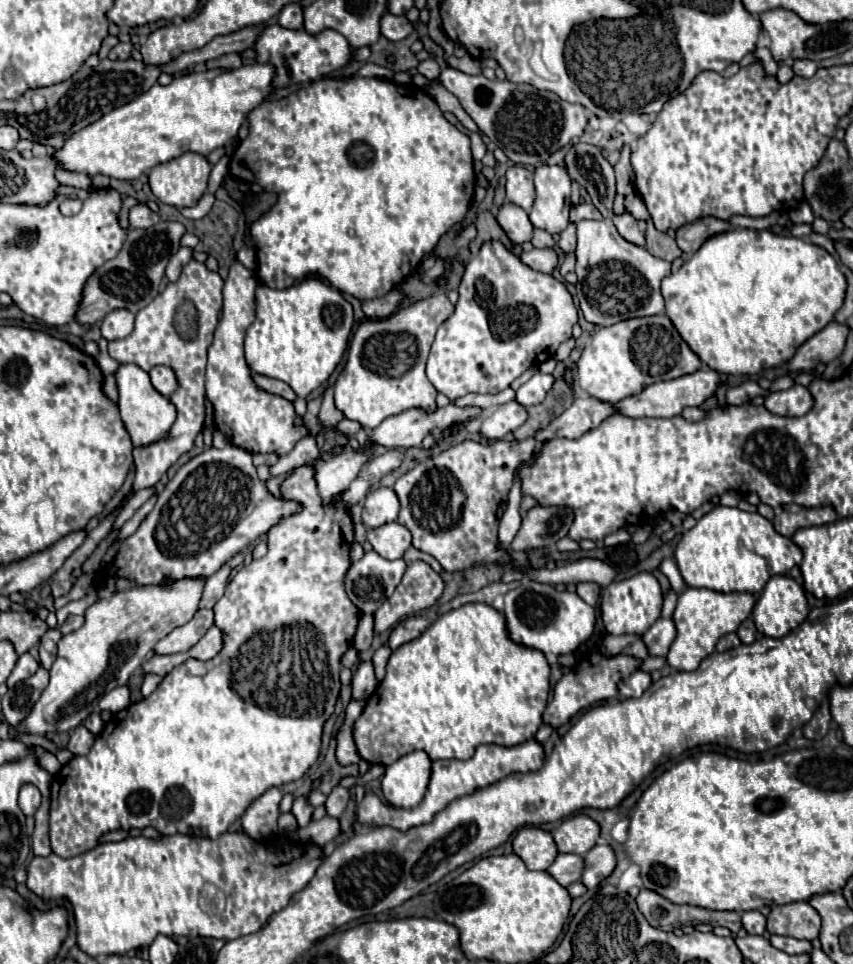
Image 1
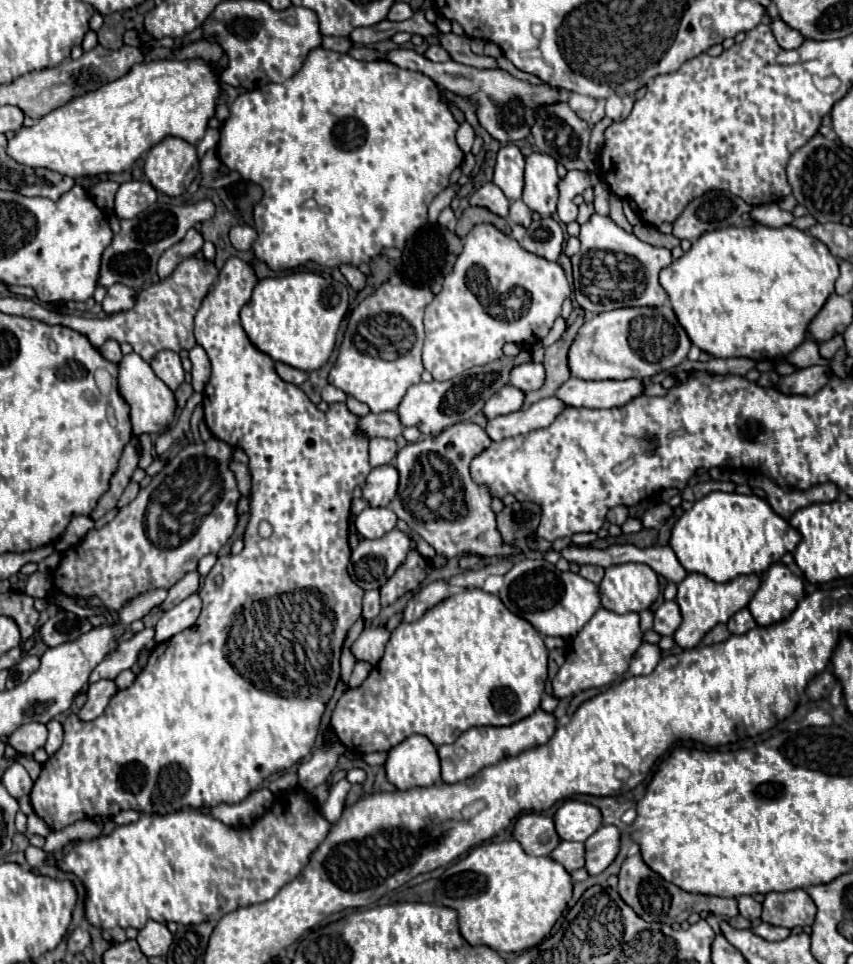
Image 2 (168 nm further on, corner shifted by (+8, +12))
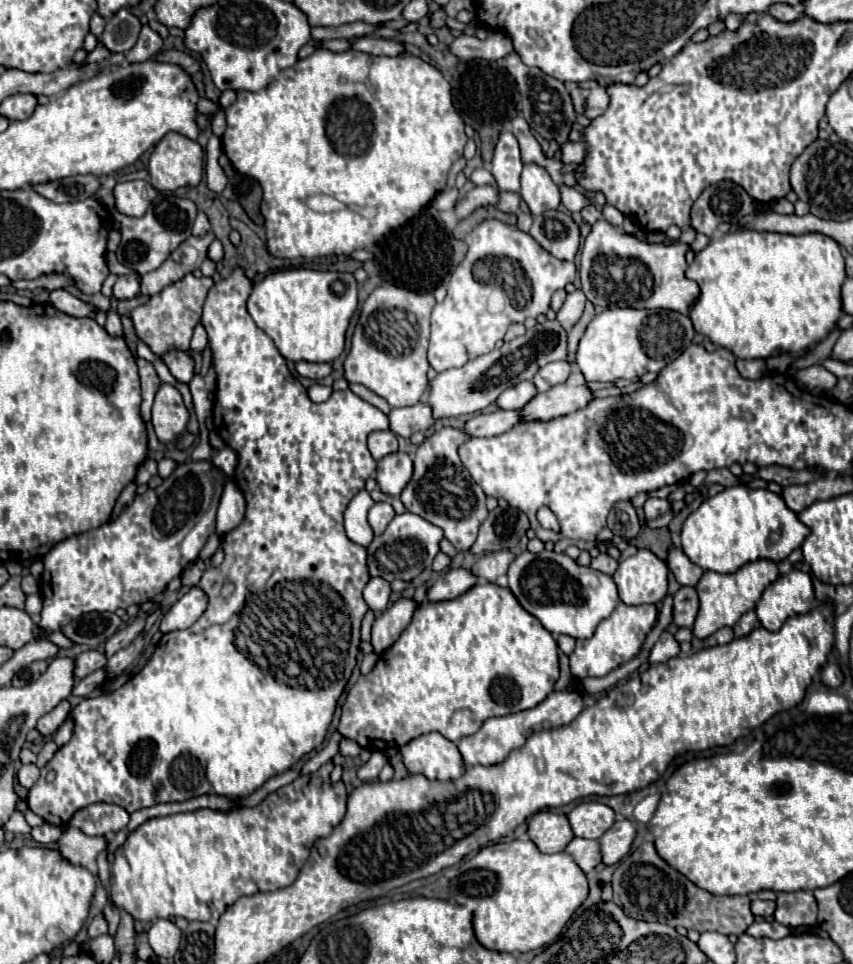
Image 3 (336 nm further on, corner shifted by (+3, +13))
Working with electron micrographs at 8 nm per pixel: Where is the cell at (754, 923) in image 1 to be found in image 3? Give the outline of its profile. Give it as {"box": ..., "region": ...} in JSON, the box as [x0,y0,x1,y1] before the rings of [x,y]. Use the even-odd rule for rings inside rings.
{"box":[752,899,776,919],"region":[[[760,899],[752,901],[752,913],[754,913],[756,917],[766,917],[766,919],[770,919],[770,917],[774,915],[774,911],[776,911],[776,903],[774,903],[774,901],[760,901]]]}

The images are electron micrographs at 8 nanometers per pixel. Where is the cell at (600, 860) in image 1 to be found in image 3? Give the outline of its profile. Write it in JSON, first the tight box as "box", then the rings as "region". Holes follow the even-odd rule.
{"box":[598,819,636,865],"region":[[[622,819],[616,821],[598,841],[602,847],[602,859],[606,865],[614,865],[620,861],[632,847],[632,841],[636,837],[636,827],[632,821]]]}

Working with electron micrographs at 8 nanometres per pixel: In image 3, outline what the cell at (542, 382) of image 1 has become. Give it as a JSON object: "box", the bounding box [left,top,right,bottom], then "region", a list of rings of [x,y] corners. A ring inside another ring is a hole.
{"box":[534,361,572,393],"region":[[[554,361],[554,363],[548,363],[546,367],[542,367],[536,377],[534,377],[534,385],[540,393],[552,389],[554,385],[560,385],[560,383],[566,383],[566,379],[570,377],[570,371],[572,371],[572,363],[566,363],[566,361]]]}

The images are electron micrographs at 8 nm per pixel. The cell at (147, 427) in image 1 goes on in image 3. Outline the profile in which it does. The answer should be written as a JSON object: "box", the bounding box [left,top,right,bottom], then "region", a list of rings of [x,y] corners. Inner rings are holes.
{"box":[152,383,190,443],"region":[[[162,383],[156,393],[156,405],[152,407],[152,425],[160,443],[174,443],[184,431],[190,419],[188,409],[184,407],[182,395],[176,387]]]}

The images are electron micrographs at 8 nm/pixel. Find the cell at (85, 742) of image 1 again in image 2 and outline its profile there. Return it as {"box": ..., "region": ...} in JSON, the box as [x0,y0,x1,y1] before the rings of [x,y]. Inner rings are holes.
{"box":[77,680,117,720],"region":[[[99,680],[95,684],[89,684],[89,690],[87,690],[87,704],[77,712],[79,720],[95,720],[97,716],[103,714],[105,706],[109,704],[111,696],[117,692],[115,688],[115,682],[113,680]]]}

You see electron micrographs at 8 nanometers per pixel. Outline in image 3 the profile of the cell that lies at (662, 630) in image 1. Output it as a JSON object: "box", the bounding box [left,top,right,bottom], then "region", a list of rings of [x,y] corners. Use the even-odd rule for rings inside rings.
{"box":[674,587,698,627],"region":[[[680,587],[674,595],[674,623],[678,627],[692,627],[698,613],[696,587]]]}

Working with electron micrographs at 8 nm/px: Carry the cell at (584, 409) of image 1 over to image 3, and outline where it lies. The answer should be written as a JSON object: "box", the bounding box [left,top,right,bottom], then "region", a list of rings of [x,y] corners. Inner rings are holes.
{"box":[464,409,520,437],"region":[[[498,409],[494,413],[480,413],[466,421],[464,433],[470,437],[494,437],[510,431],[516,423],[520,423],[518,411]]]}

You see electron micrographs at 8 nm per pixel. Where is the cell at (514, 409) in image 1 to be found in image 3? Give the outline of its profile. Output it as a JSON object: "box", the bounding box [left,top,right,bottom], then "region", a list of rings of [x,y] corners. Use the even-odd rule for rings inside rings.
{"box":[498,381,536,409],"region":[[[522,381],[514,387],[508,387],[500,397],[498,397],[498,407],[500,409],[522,409],[532,397],[536,395],[536,387],[532,381]]]}

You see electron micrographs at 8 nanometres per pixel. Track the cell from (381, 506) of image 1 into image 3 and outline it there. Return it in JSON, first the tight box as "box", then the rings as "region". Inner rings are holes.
{"box":[376,453,412,495],"region":[[[390,453],[378,461],[376,481],[386,495],[400,495],[412,479],[412,459],[408,453]]]}

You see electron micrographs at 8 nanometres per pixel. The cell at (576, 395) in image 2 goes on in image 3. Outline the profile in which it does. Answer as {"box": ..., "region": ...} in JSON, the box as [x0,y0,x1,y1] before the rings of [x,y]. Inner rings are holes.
{"box":[518,365,592,421],"region":[[[574,365],[574,371],[566,383],[538,393],[518,413],[522,415],[522,421],[550,421],[554,417],[568,415],[576,409],[586,407],[592,399],[592,391],[584,385],[584,377]]]}

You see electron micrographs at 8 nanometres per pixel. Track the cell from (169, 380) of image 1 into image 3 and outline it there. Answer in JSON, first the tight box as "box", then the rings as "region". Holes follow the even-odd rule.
{"box":[162,349,194,383],"region":[[[174,349],[174,351],[164,353],[162,359],[164,359],[164,363],[168,365],[170,373],[172,373],[178,381],[190,383],[192,375],[194,375],[194,359],[192,359],[190,355],[186,355],[184,351]]]}

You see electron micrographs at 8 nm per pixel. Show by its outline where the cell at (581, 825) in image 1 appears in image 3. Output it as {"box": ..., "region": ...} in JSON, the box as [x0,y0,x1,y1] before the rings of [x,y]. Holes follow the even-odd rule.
{"box":[568,803,614,839],"region":[[[580,803],[568,813],[568,821],[576,837],[598,839],[614,823],[614,811],[602,803]]]}

